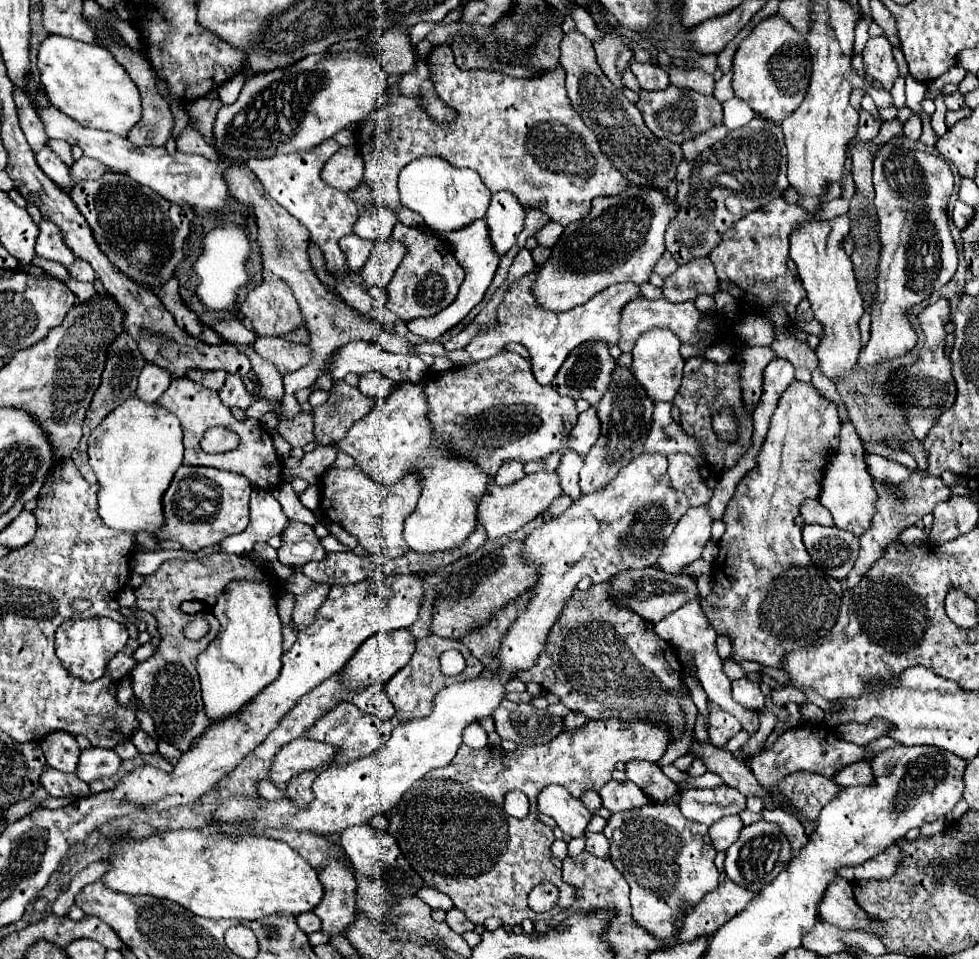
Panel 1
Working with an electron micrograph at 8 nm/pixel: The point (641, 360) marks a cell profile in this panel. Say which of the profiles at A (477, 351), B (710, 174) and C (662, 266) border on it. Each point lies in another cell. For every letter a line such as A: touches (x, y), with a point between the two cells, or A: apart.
A: apart
B: apart
C: apart

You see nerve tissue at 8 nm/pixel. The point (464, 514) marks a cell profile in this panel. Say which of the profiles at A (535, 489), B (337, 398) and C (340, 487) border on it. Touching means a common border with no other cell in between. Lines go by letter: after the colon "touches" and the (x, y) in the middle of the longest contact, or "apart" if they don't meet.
A: touches (480, 499)
B: touches (347, 430)
C: touches (392, 483)

